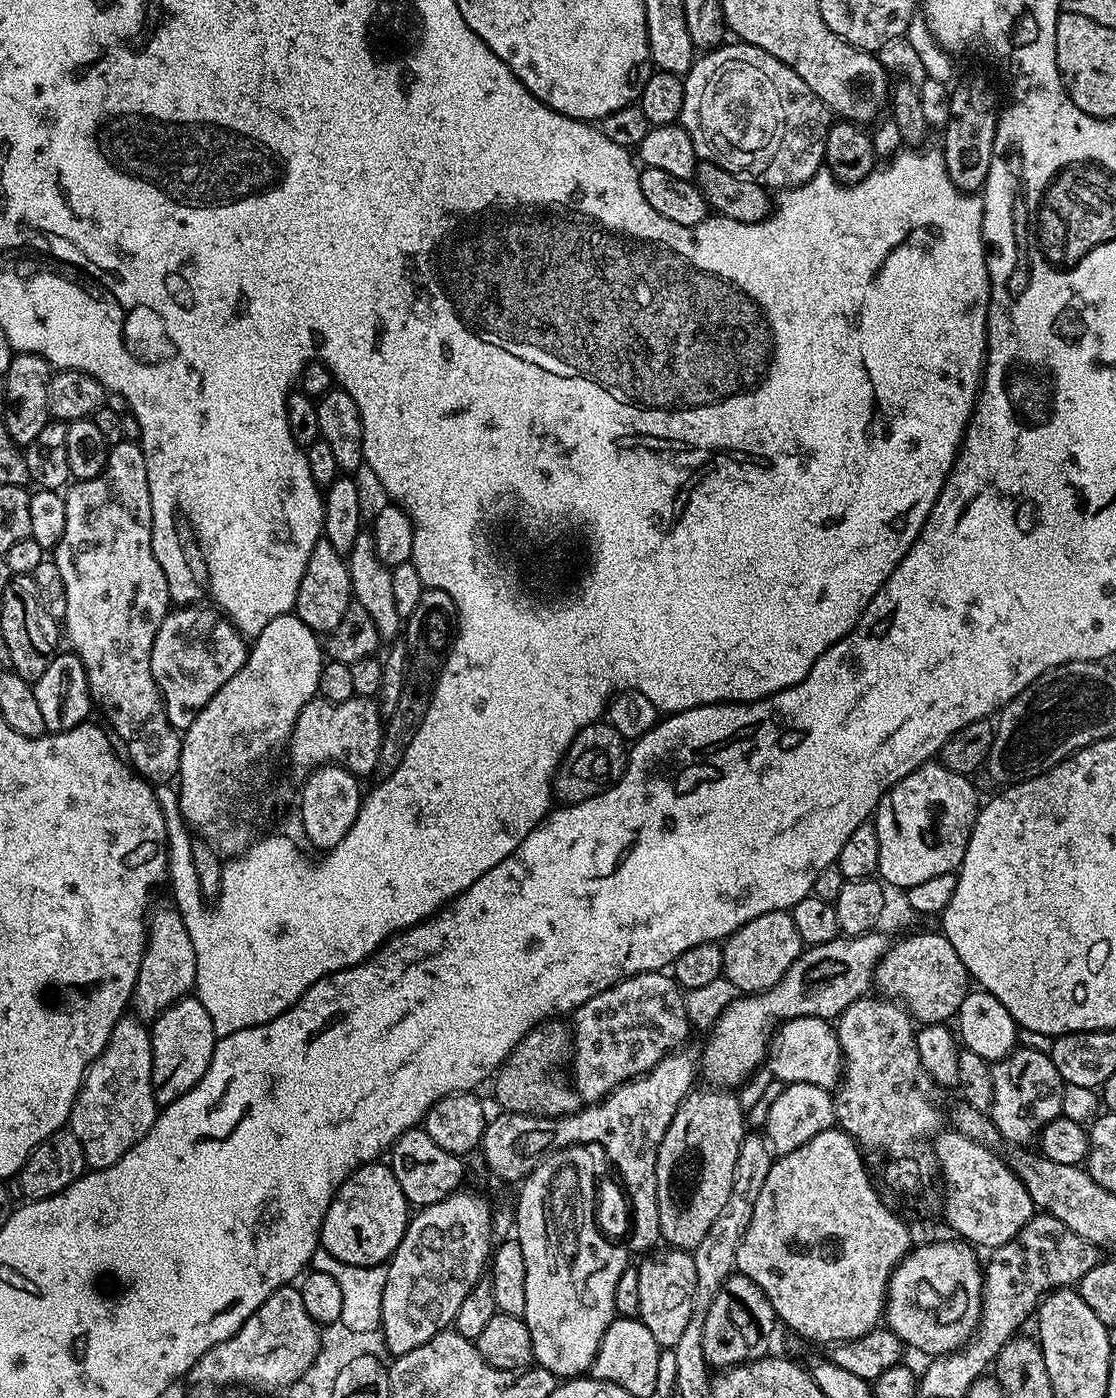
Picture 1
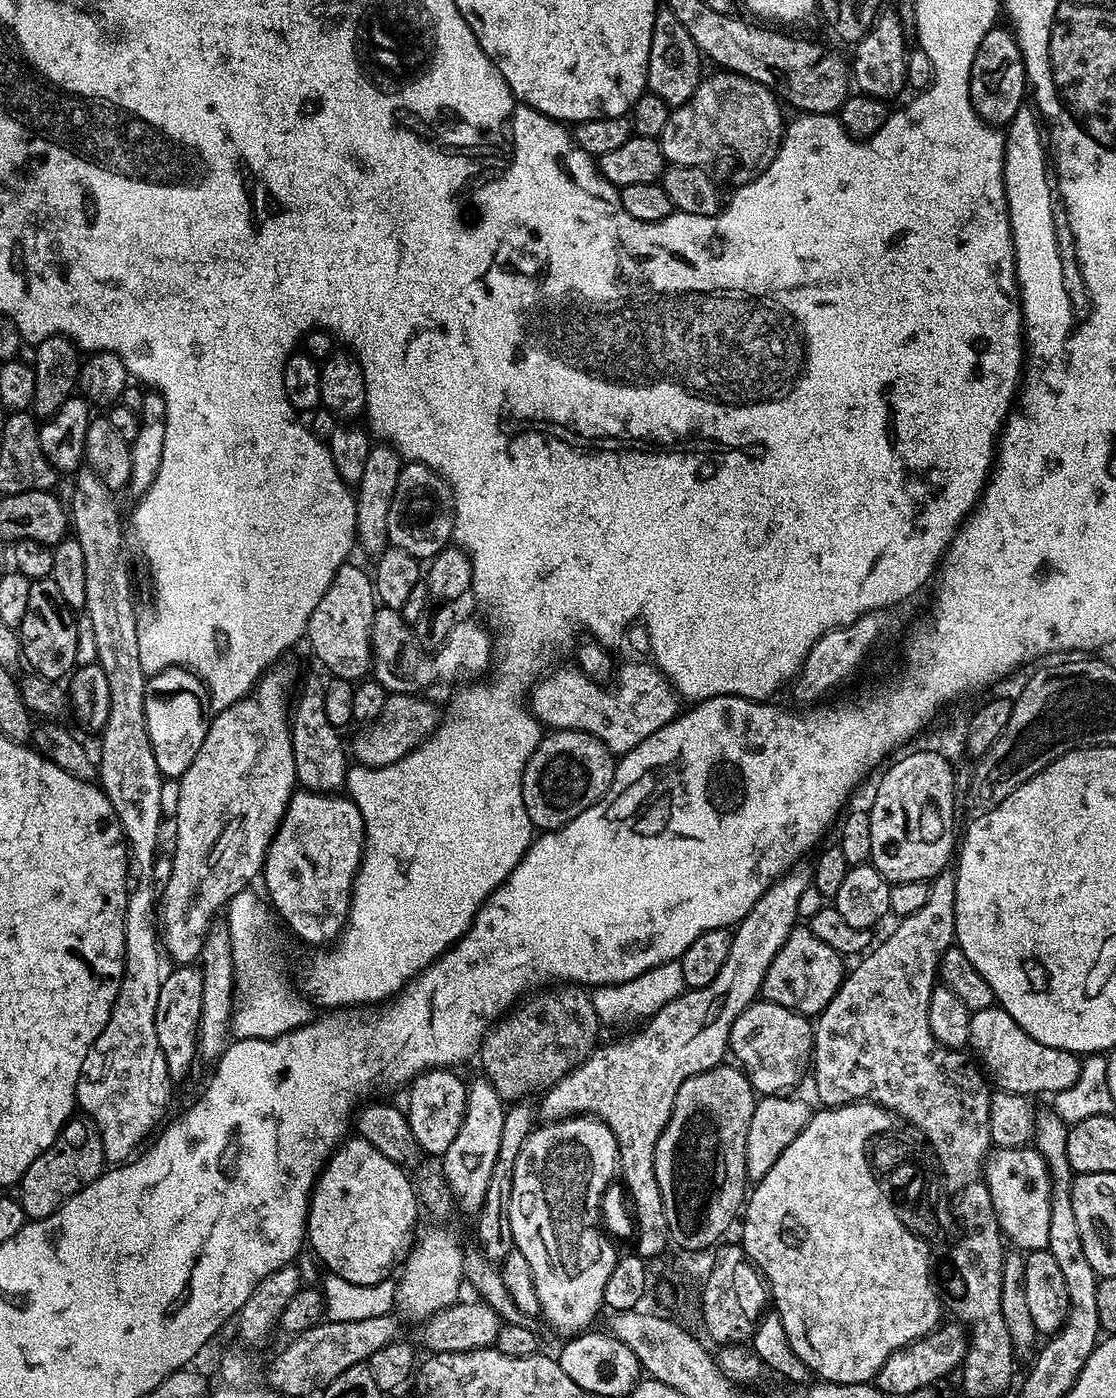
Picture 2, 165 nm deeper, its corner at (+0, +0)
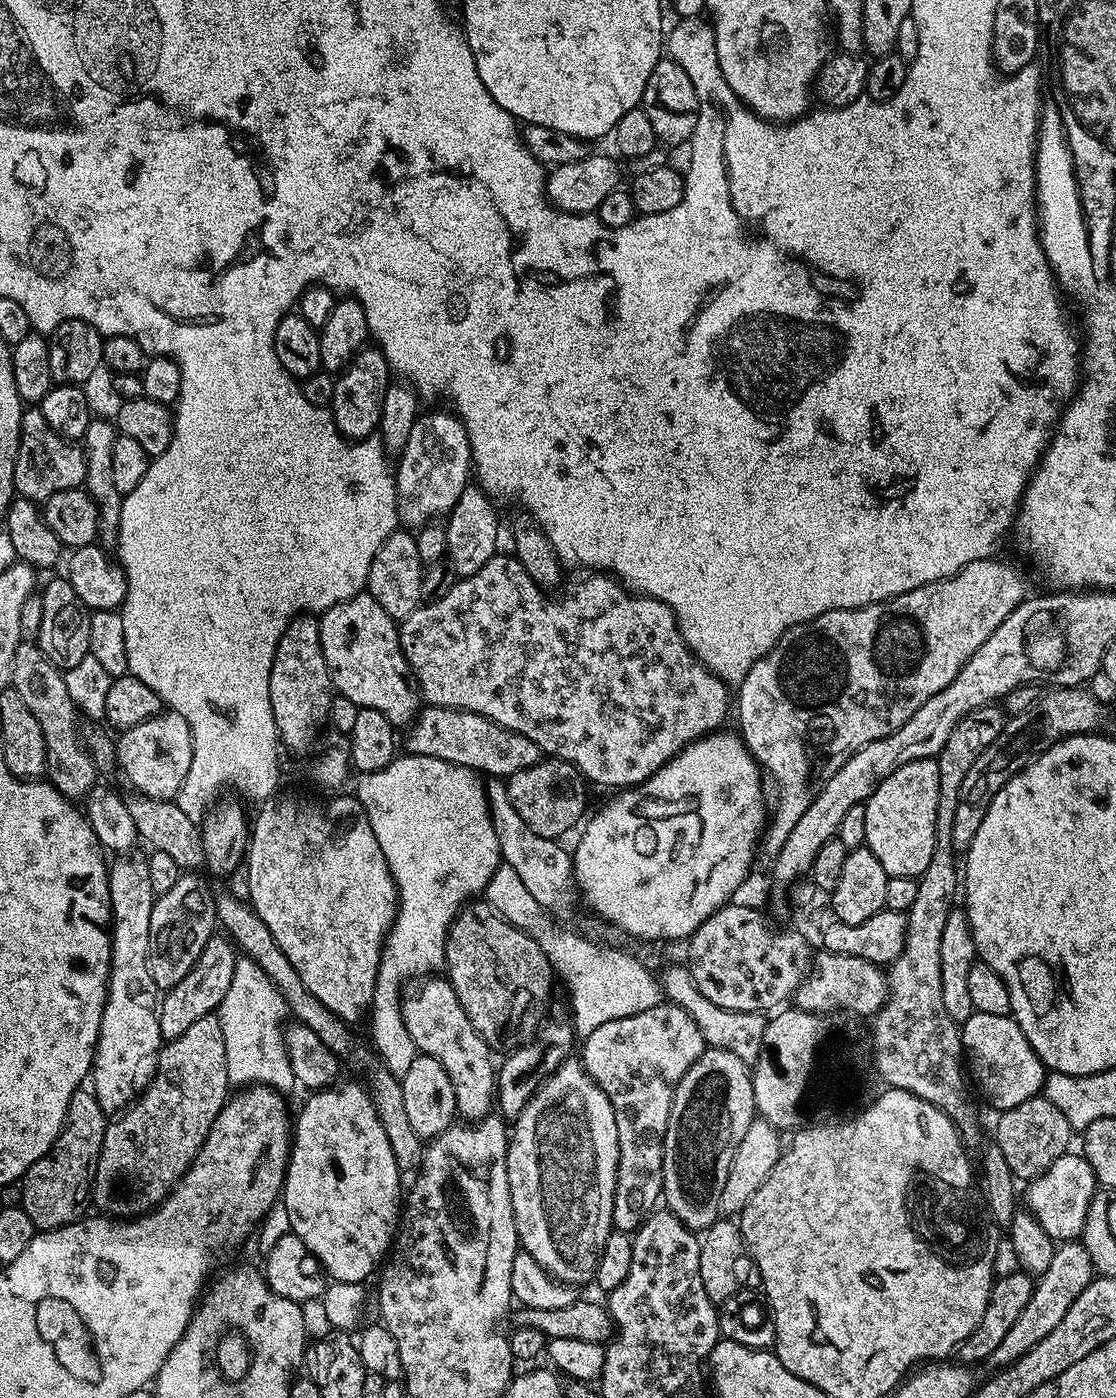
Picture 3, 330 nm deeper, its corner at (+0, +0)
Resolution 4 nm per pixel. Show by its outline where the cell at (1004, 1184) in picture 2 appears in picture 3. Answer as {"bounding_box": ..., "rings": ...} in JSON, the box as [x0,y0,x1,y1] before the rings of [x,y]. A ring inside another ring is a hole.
{"bounding_box":[1022,1150,1098,1242],"rings":[[[1069,1150],[1060,1156],[1040,1176],[1034,1177],[1027,1185],[1028,1193],[1023,1193],[1022,1200],[1027,1211],[1032,1213],[1038,1222],[1042,1222],[1042,1230],[1050,1234],[1057,1242],[1079,1241],[1084,1234],[1086,1214],[1090,1210],[1090,1202],[1098,1190],[1094,1170],[1090,1170],[1090,1162],[1079,1151]]]}

